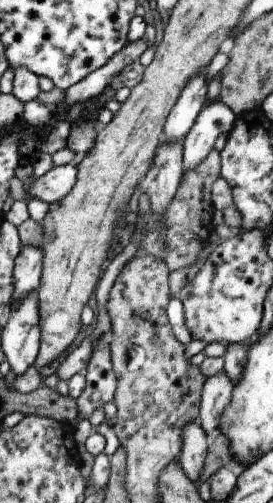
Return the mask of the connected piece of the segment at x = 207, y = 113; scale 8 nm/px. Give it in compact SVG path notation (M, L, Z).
M218 99L204 105L182 141L182 170L193 169L209 155L216 137L233 128L235 116Z

